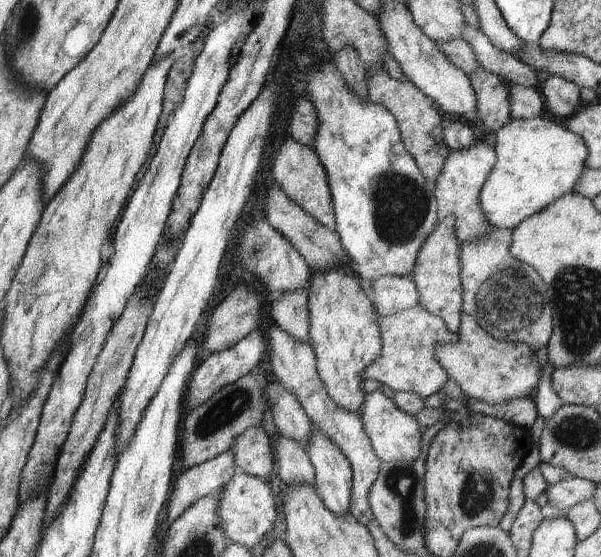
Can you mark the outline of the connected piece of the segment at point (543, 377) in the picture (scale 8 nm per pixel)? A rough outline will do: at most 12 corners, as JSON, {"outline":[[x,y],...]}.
{"outline":[[546,346],[535,354],[540,379],[536,411],[547,422],[563,404],[552,387]]}

